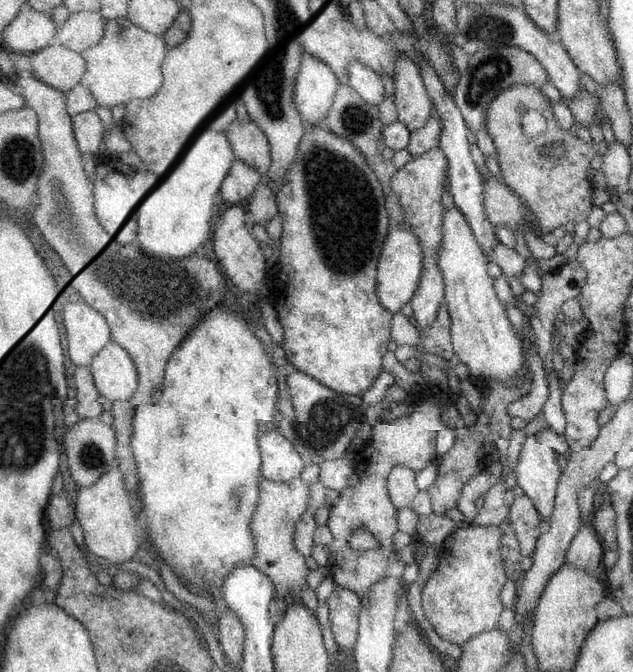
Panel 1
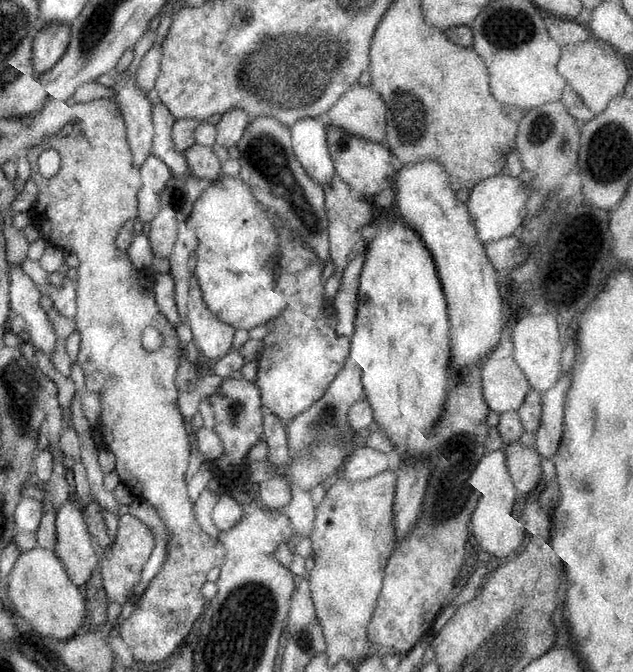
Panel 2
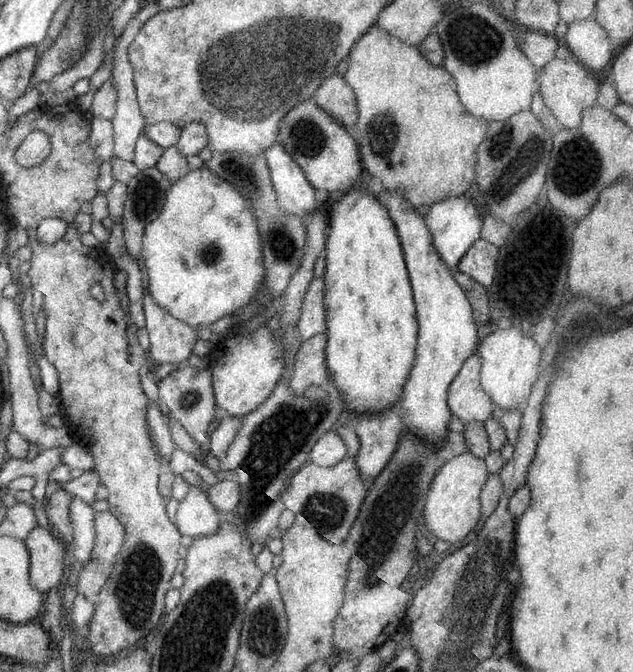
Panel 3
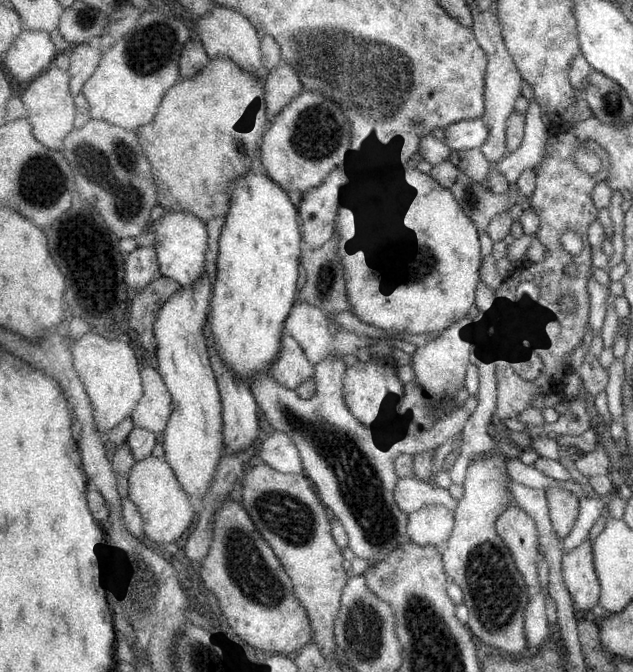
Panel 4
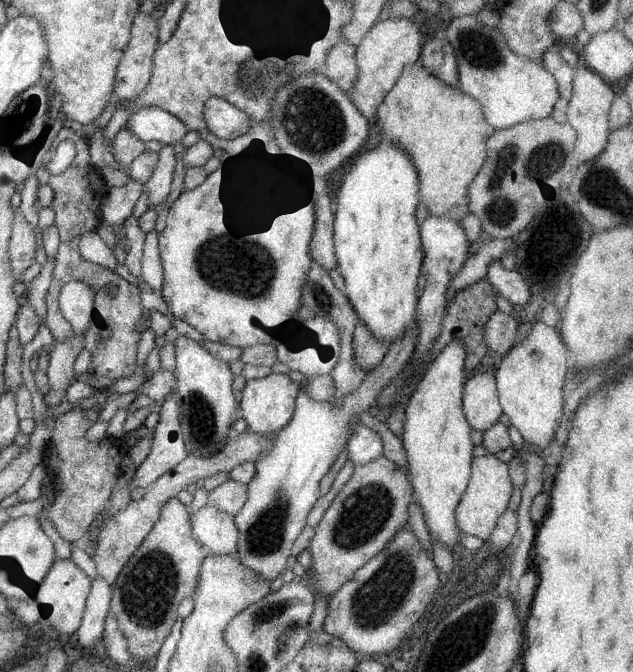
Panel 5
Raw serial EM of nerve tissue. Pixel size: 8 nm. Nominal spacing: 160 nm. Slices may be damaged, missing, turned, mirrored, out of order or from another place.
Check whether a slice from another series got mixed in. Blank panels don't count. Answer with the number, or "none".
none

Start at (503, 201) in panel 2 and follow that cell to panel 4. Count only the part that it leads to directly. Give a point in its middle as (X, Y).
(182, 241)

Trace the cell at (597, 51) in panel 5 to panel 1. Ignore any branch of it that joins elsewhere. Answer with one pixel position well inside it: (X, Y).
(30, 32)

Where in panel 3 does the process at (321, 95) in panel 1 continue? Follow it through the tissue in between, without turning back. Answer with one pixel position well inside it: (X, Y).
(295, 195)

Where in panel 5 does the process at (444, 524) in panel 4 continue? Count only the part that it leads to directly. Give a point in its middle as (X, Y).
(217, 532)

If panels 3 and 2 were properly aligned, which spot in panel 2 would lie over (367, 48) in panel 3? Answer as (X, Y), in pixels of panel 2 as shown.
(391, 43)

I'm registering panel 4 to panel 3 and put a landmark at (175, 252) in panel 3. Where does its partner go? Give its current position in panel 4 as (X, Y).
(437, 258)

